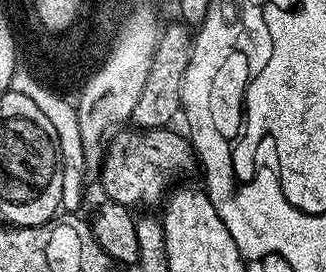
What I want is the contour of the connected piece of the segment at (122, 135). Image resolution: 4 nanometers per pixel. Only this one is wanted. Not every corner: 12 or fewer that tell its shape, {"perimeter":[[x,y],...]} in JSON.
{"perimeter":[[174,128],[119,129],[100,163],[116,204],[159,205],[195,169]]}

